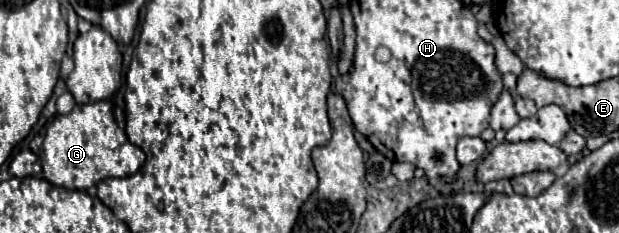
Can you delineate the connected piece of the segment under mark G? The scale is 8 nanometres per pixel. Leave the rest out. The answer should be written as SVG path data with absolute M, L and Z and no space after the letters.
M112 102L76 104L70 114L56 116L48 126L40 154L42 176L54 186L88 190L104 178L124 178L140 170L146 156L126 136L126 120L116 114Z

